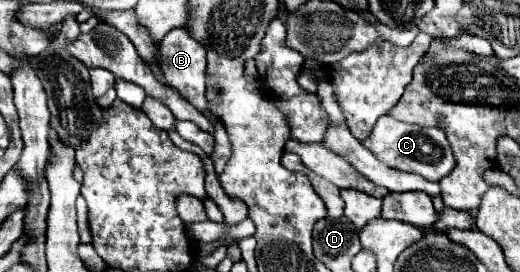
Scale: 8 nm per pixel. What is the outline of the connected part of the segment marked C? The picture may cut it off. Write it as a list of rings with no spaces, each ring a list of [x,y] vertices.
[[[391,115],[378,119],[372,133],[362,144],[389,167],[401,169],[405,173],[417,173],[427,181],[441,181],[455,167],[451,145],[441,129],[403,123],[393,119]]]

